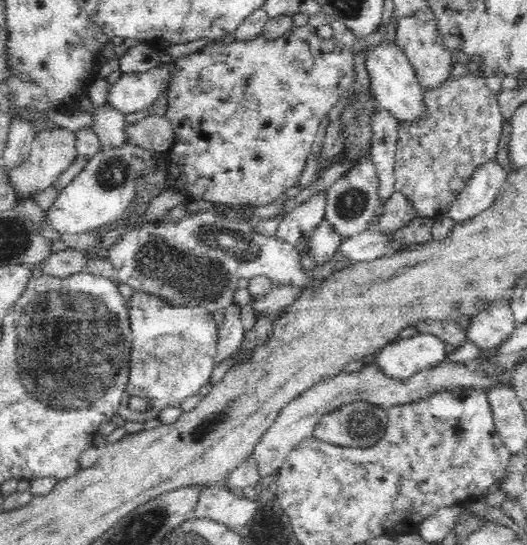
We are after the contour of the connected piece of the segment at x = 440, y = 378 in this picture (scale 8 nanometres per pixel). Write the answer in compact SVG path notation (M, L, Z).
M443 360L439 365L422 369L408 379L397 379L385 374L377 363L365 365L361 371L339 373L327 380L317 383L302 393L281 411L279 419L263 434L261 441L255 446L252 456L258 461L261 477L276 473L287 459L291 450L304 439L314 435L320 419L331 413L336 407L354 401L366 401L388 410L391 406L401 405L428 398L441 391L454 391L457 388L477 388L487 393L497 387L497 379L483 371L471 371L464 363L447 363Z

